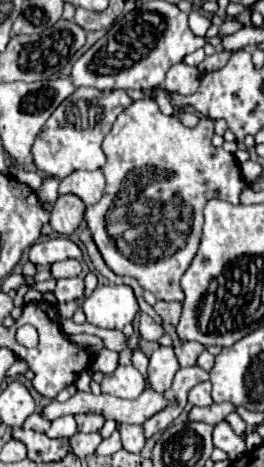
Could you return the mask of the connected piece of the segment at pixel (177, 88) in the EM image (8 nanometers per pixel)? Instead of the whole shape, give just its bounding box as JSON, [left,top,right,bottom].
[164,62,200,94]

